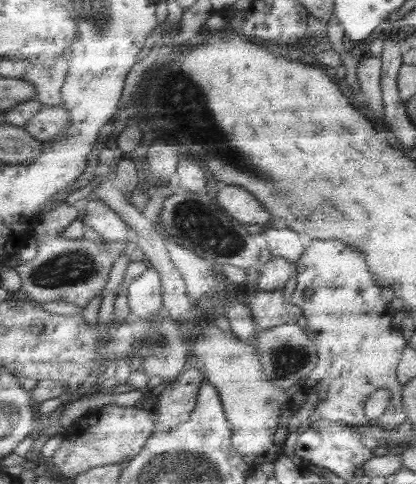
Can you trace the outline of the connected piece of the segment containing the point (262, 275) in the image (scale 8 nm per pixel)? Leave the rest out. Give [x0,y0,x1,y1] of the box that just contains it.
[257,257,297,292]

